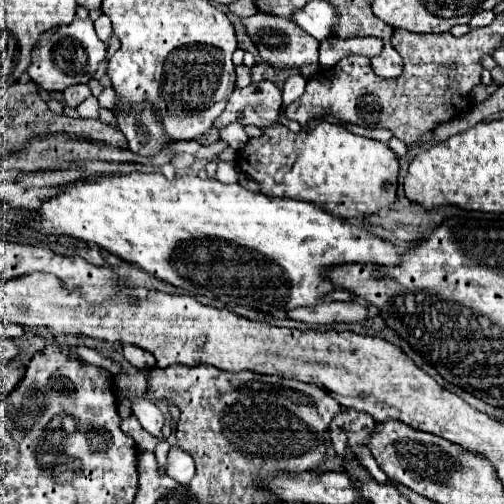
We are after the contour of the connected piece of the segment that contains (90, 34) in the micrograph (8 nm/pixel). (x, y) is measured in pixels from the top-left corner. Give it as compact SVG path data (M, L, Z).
M75 19L69 25L59 25L41 35L33 49L29 77L45 91L65 91L77 83L89 83L97 71L97 65L105 59L107 45L97 37L91 19Z

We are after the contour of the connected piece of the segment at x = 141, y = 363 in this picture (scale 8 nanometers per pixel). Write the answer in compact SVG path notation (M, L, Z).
M125 345L123 347L123 355L125 359L137 367L137 369L153 369L157 365L155 357L149 351L143 351L141 347L133 347L133 345Z

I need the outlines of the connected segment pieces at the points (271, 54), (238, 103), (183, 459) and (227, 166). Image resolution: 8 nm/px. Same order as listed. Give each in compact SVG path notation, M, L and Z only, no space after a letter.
M259 11L259 13L251 15L251 17L243 17L241 23L245 25L247 35L255 43L263 63L267 63L271 67L277 67L277 69L295 67L295 69L299 69L299 73L305 79L309 79L311 75L315 75L321 69L319 67L319 41L315 37L307 35L303 29L299 29L293 21Z
M271 81L253 83L245 89L235 89L227 101L225 111L215 119L215 127L227 127L231 123L269 127L277 123L281 111L281 91Z
M173 445L171 451L169 451L169 455L167 455L165 473L169 477L173 477L177 483L187 485L193 479L193 475L195 475L193 457L187 451L183 451L179 445Z
M219 161L215 179L221 181L221 183L237 183L237 179L239 179L239 169L237 169L237 165L231 163L231 161Z

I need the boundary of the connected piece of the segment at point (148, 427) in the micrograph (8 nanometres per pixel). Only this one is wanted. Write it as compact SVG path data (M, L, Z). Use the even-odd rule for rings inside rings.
M141 397L141 399L133 401L133 415L139 419L141 427L147 433L161 439L161 427L163 427L165 415L161 413L161 409L157 405L153 405L147 397Z

